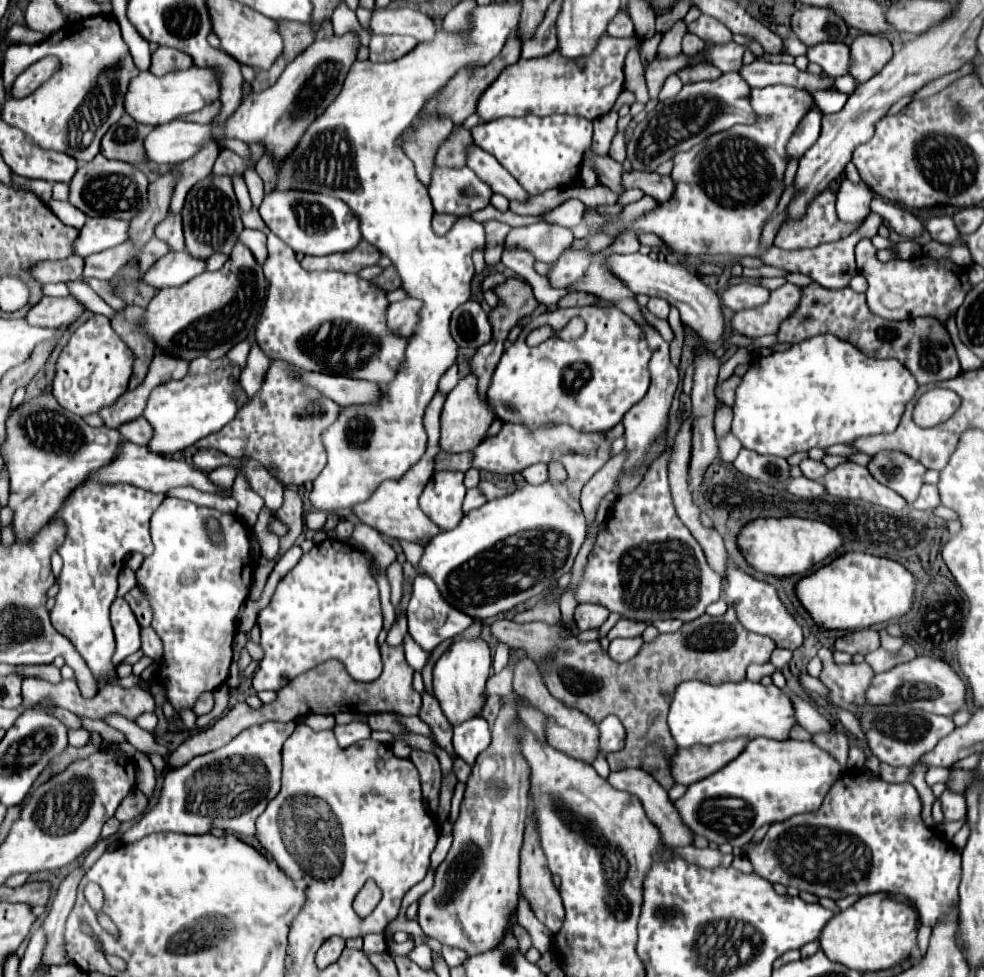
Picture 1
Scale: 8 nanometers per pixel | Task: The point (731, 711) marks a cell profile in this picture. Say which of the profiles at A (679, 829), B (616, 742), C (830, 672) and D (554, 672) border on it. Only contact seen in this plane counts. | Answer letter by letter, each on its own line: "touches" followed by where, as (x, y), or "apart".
A: apart
B: apart
C: apart
D: touches (674, 691)

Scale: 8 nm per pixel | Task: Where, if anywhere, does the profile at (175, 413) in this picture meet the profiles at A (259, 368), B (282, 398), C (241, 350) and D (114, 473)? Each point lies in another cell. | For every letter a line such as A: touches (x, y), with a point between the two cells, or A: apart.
A: touches (239, 376)
B: touches (220, 429)
C: touches (233, 362)
D: touches (158, 452)

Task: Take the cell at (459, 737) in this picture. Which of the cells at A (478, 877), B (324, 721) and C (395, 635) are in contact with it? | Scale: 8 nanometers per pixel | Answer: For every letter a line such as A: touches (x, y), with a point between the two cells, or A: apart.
A: touches (485, 748)
B: apart
C: apart

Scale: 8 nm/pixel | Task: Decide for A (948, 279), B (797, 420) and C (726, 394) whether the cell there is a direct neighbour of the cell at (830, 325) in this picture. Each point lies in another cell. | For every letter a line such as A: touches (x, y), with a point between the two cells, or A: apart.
A: touches (900, 319)
B: touches (862, 353)
C: apart

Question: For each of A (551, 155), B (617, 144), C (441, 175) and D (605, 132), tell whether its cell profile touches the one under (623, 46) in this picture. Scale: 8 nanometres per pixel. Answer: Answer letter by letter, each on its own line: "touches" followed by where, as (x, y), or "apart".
A: touches (538, 116)
B: apart
C: apart
D: touches (602, 115)

